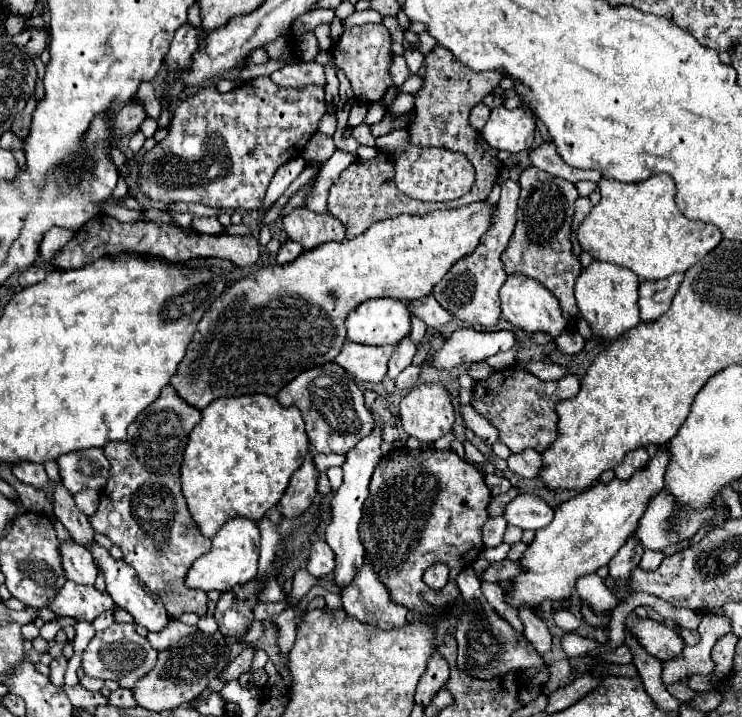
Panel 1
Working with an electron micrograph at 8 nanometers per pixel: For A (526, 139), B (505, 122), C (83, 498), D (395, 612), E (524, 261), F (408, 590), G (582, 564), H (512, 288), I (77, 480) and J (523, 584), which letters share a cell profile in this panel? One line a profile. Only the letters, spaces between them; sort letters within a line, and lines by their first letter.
A B
C
D
E
F
G J
H
I

